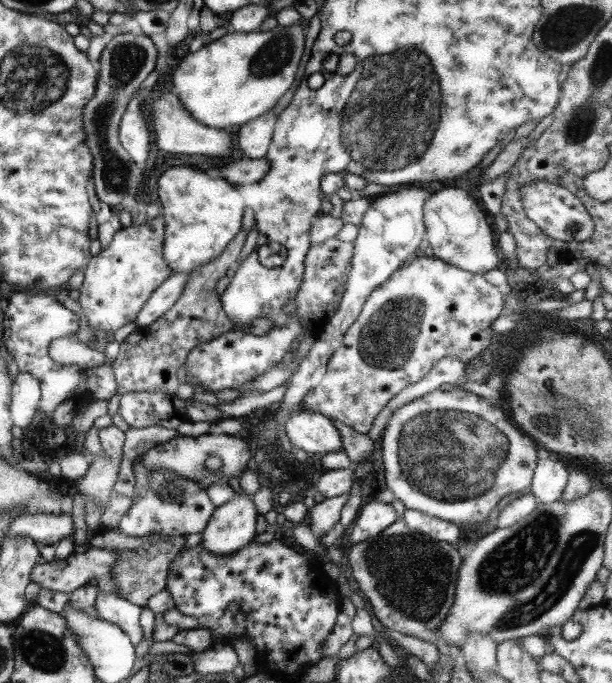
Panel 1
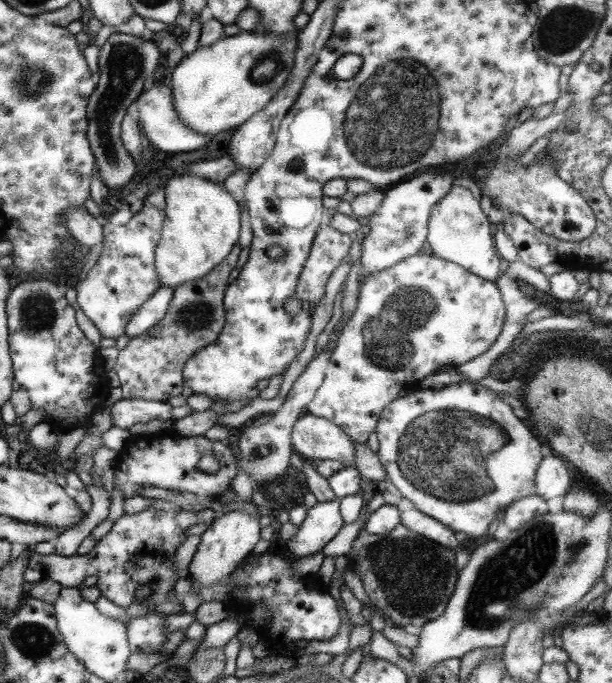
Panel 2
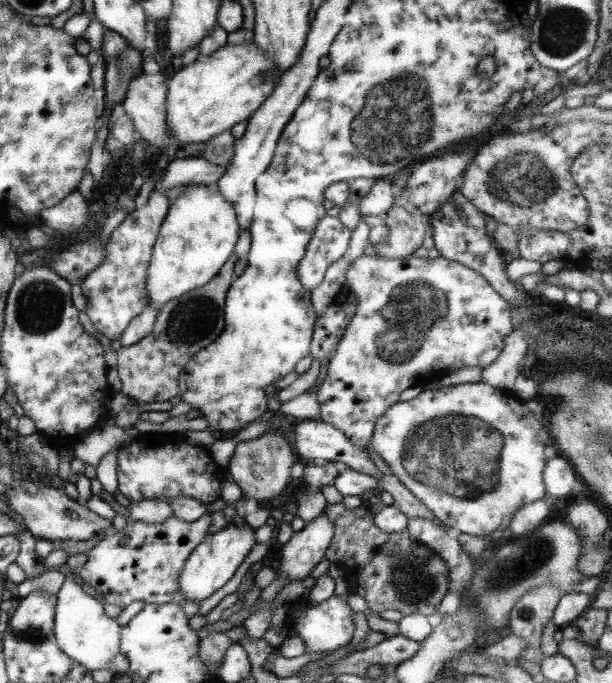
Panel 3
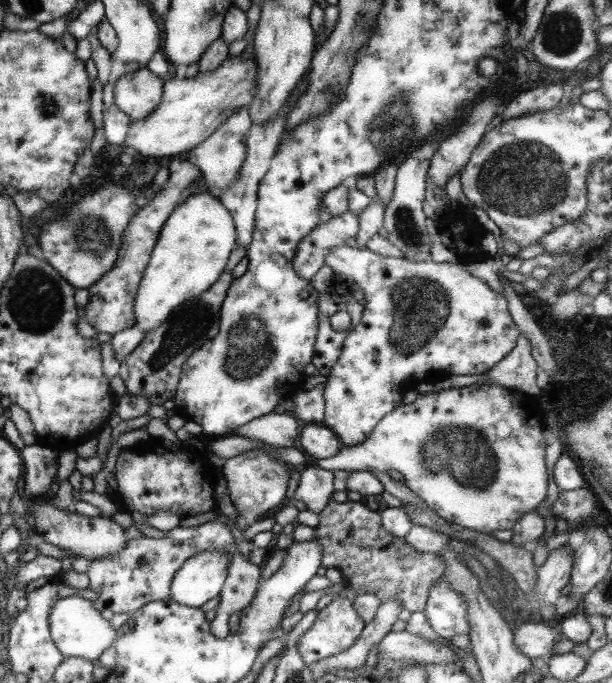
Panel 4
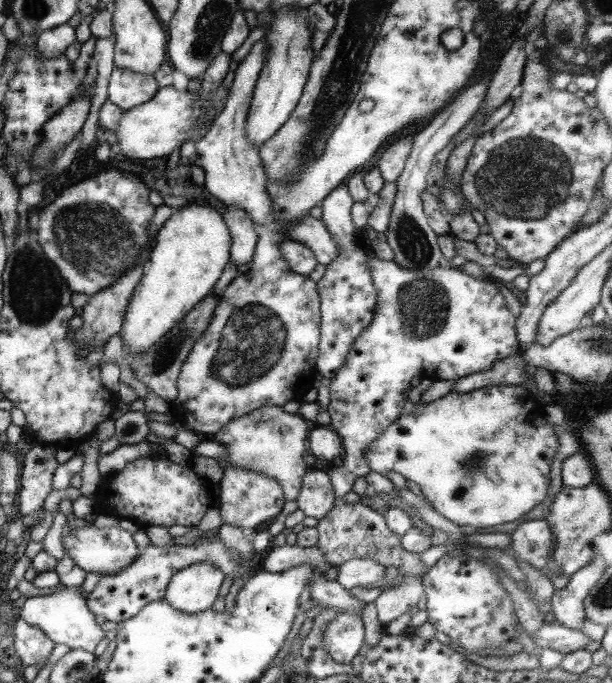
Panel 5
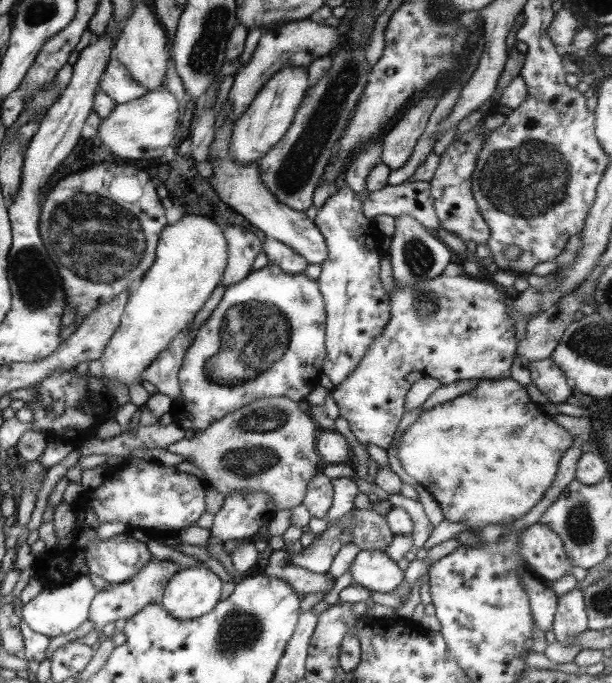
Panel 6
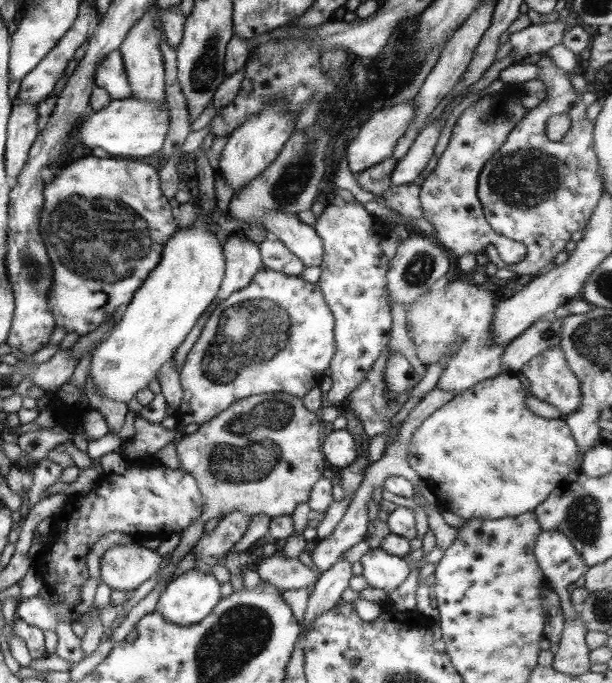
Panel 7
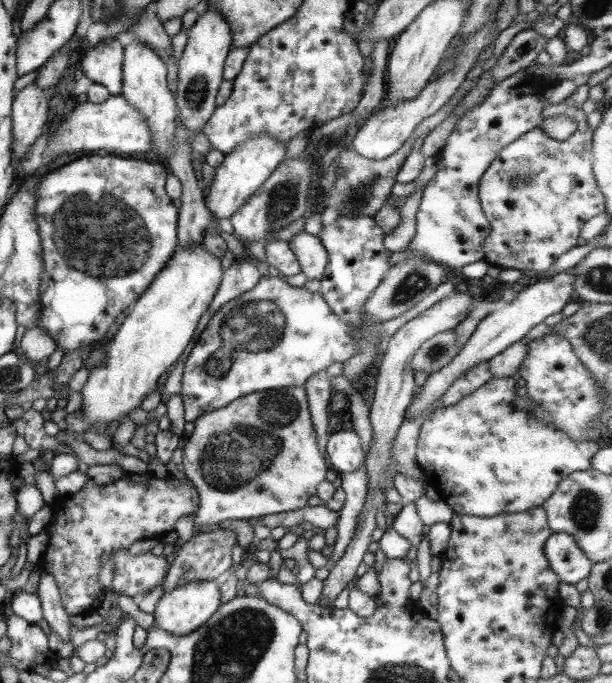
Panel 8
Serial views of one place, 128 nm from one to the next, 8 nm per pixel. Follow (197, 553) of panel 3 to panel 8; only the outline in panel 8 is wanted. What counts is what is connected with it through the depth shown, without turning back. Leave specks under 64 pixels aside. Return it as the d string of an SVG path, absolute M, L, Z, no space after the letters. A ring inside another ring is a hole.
M194 580L175 586L164 592L156 602L152 616L155 626L166 633L179 636L189 634L201 626L221 604L220 592L214 581Z

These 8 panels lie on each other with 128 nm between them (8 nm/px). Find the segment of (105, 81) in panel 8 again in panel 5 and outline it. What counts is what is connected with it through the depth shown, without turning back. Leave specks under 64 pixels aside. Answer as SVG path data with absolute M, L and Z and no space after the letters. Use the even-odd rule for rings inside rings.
M113 67L108 80L107 101L125 112L151 100L157 91L158 86L153 75Z

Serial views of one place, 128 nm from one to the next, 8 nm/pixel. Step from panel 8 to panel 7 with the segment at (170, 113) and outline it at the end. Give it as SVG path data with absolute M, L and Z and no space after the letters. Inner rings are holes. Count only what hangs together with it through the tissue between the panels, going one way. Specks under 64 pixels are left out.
M139 19L127 31L118 51L121 54L125 74L131 89L132 96L136 99L154 103L162 103L164 100L164 64L160 52L160 40L162 34L149 22Z

